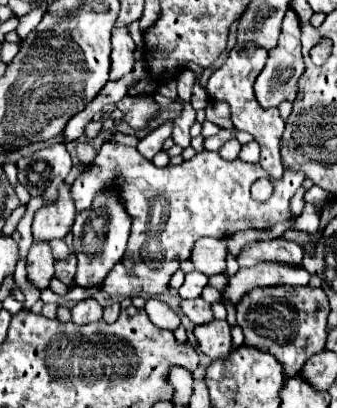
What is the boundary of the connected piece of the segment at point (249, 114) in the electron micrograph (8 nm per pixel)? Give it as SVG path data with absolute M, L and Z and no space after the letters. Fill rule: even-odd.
M257 43L237 45L229 53L229 59L225 61L225 65L211 75L211 79L207 83L207 95L213 101L227 101L231 105L233 125L239 131L247 131L255 137L255 141L261 145L261 157L263 157L259 161L259 165L273 179L279 179L283 175L283 165L281 165L281 157L279 157L279 141L281 141L281 135L283 135L285 129L285 121L279 117L278 108L272 107L267 111L261 109L255 95L253 95L253 83L255 83L257 75L261 73L265 61L267 61L267 51L263 47L259 47Z

